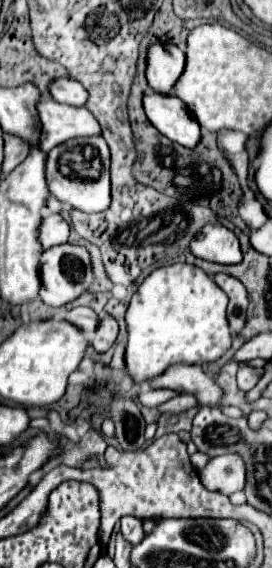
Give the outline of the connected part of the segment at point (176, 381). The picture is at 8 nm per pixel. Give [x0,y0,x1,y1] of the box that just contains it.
[146,364,222,406]

